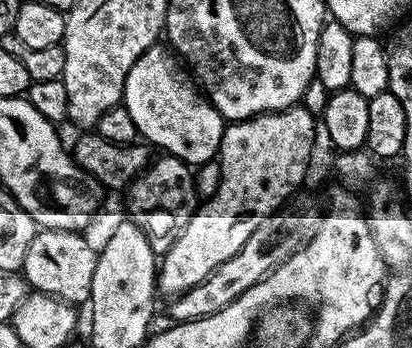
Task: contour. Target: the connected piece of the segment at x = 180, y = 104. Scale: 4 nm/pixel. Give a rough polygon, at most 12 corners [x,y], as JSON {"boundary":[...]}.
{"boundary":[[165,44],[132,63],[122,104],[139,134],[191,167],[227,122]]}

